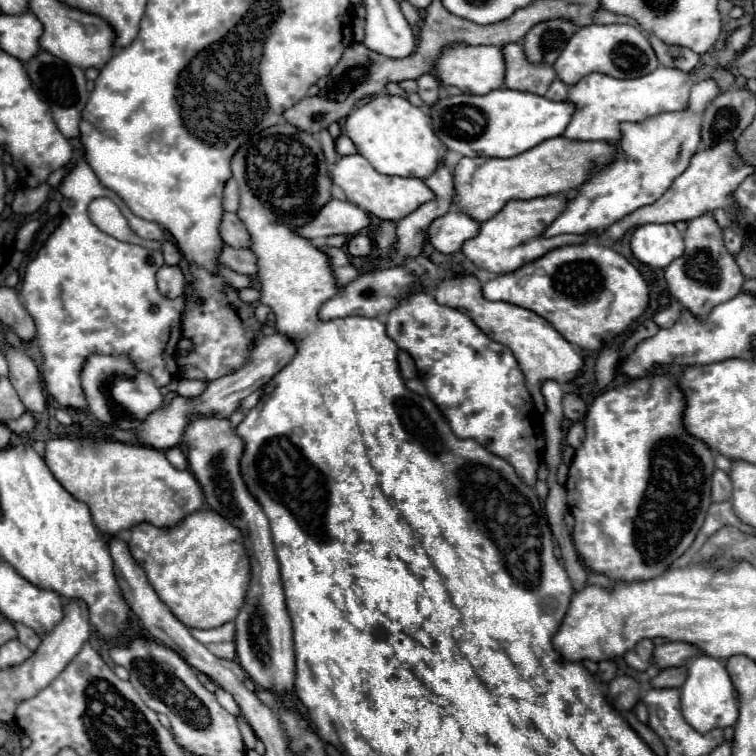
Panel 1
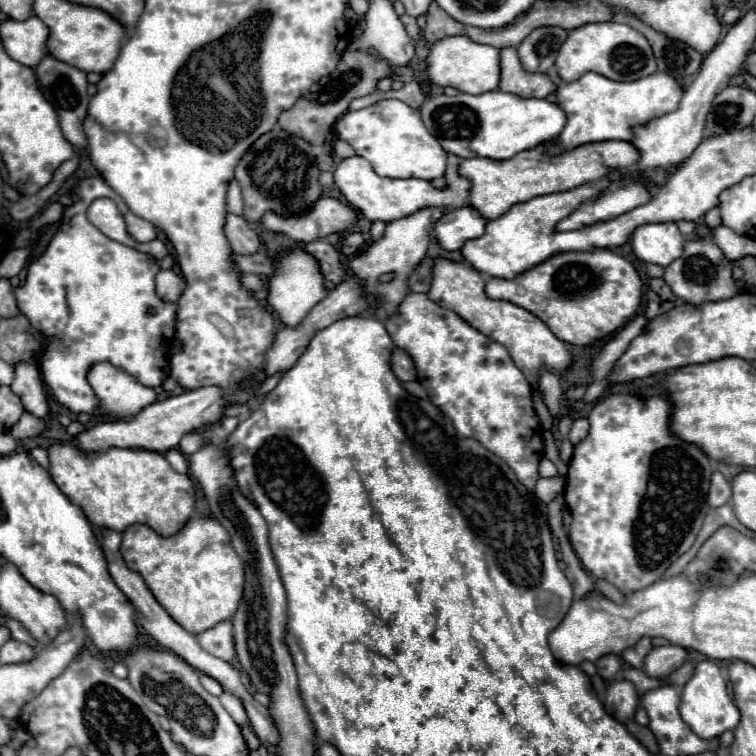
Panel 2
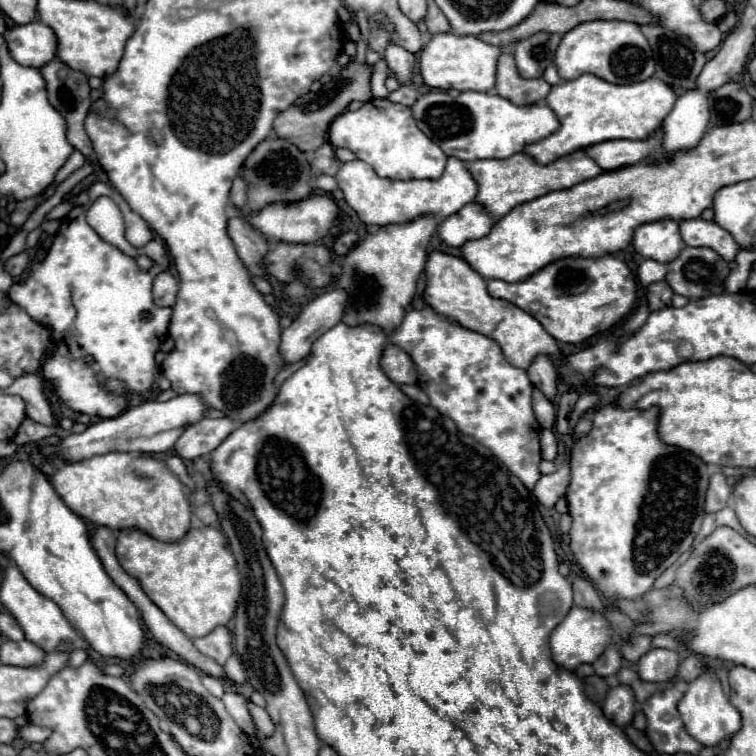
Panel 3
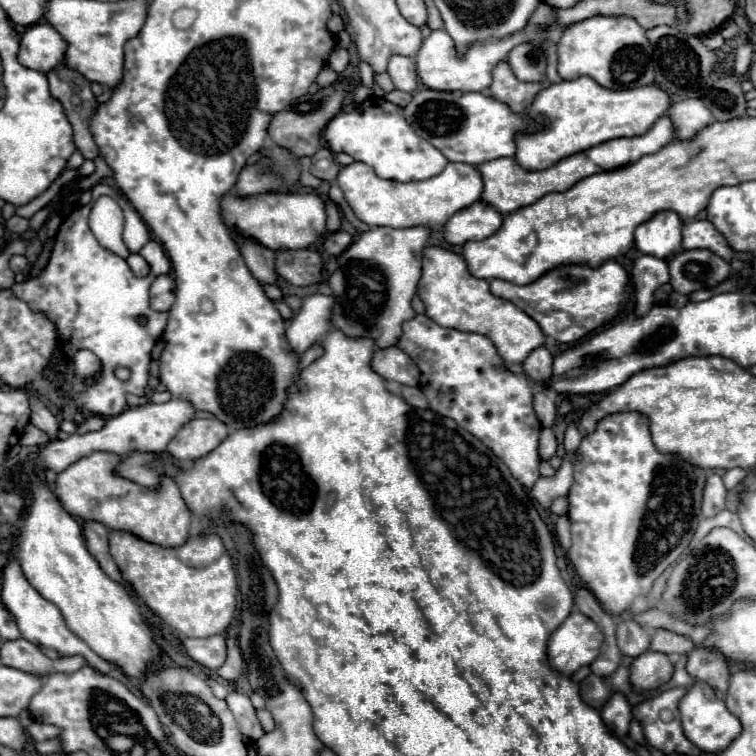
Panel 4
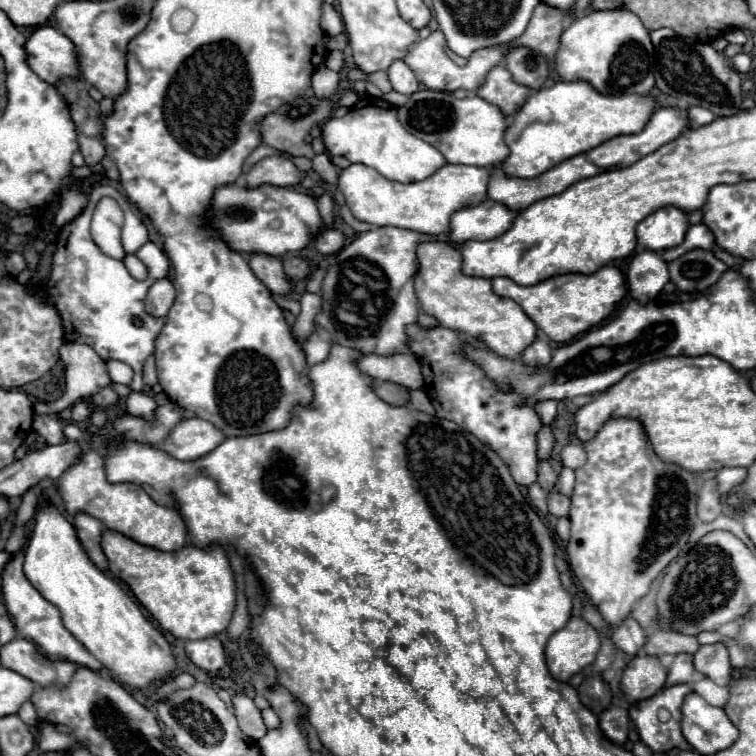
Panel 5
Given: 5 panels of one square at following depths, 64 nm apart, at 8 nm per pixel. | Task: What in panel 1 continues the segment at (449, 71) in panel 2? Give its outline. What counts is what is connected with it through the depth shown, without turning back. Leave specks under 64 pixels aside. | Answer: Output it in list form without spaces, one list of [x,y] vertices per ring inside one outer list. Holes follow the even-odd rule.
[[[448,46],[436,62],[436,76],[446,86],[456,86],[464,94],[488,94],[504,84],[504,56],[498,46]]]

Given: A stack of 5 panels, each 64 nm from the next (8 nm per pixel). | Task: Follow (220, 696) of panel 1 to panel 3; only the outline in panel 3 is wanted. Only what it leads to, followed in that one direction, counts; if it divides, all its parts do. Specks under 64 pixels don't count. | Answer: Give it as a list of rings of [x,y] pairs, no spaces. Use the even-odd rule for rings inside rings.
[[[226,692],[222,696],[222,702],[228,710],[228,714],[234,718],[234,722],[248,734],[248,736],[254,736],[256,734],[256,726],[252,722],[252,716],[248,712],[248,706],[246,706],[246,698],[238,692]]]

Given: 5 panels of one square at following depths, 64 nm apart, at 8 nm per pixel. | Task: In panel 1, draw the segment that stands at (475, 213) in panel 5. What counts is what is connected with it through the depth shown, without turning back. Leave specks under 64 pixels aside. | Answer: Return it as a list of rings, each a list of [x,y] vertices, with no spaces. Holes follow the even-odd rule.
[[[450,210],[448,214],[436,218],[428,226],[426,234],[434,250],[442,254],[454,254],[462,248],[462,242],[466,242],[466,238],[474,238],[474,234],[478,234],[478,226],[480,224],[468,218],[464,212]]]

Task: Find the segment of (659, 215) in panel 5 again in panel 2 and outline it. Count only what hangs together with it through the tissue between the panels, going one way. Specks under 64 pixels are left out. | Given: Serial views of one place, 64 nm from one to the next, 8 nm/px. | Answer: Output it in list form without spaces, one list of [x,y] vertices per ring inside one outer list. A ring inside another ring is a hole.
[[[674,222],[666,224],[644,224],[632,234],[634,254],[648,264],[658,264],[666,268],[670,262],[682,256],[686,238],[680,234]]]

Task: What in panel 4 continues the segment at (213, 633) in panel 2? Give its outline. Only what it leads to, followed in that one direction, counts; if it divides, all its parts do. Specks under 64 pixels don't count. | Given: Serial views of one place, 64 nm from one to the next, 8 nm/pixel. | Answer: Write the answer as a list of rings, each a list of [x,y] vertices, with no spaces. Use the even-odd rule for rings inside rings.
[[[214,634],[208,638],[186,638],[186,654],[208,670],[218,670],[226,660],[226,636]]]

